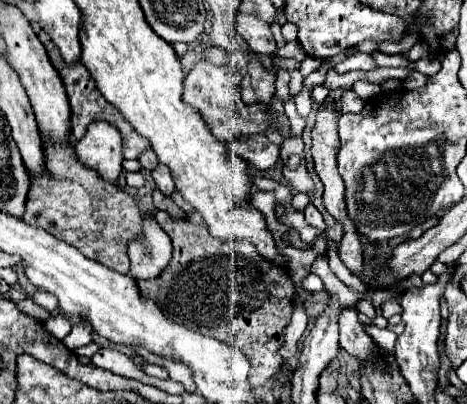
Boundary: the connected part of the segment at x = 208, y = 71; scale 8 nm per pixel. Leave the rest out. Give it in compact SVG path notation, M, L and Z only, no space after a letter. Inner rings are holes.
M205 60L197 62L185 78L183 100L187 104L195 106L203 114L213 136L225 144L235 140L241 134L243 136L247 136L251 132L265 134L269 128L269 122L271 122L271 116L267 114L267 110L261 104L245 106L241 102L241 72L237 72L237 68L233 68L233 66L215 66Z

